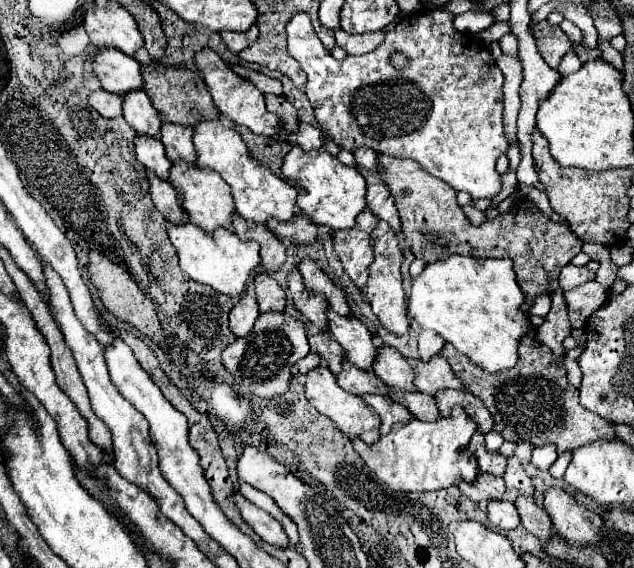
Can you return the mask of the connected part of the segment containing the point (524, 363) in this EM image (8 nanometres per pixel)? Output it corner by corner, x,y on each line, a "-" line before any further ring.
444,344
440,356
444,356
452,368
452,372
462,380
464,388
476,394
486,402
486,408
494,416
494,430
512,442
530,442
534,446
556,444
558,454
566,450
576,450
586,442
594,442
598,438
614,438
614,430
608,420
598,418
598,414
586,410
580,404
578,390
568,384
566,370
554,364
554,356
546,346
530,348
526,344
518,350
518,364
502,374
486,374
478,370
464,354
458,354
454,346

